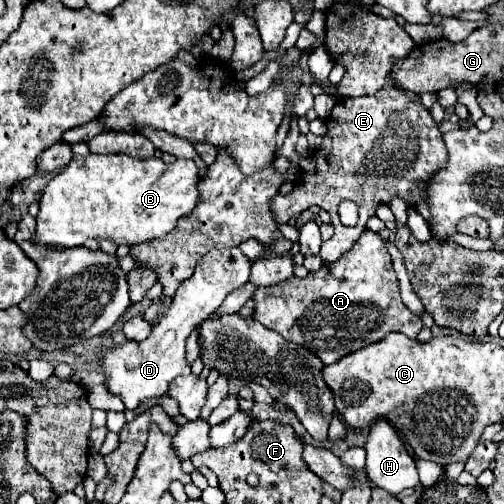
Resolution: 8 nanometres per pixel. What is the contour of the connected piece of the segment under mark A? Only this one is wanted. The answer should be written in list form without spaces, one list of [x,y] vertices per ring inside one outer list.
[[[364,230],[356,244],[334,264],[322,264],[318,272],[310,272],[306,278],[290,276],[280,284],[266,288],[260,286],[252,294],[252,300],[256,304],[252,314],[254,320],[282,334],[288,342],[302,344],[308,350],[316,352],[316,356],[320,356],[320,360],[326,366],[338,362],[342,356],[350,352],[364,348],[366,344],[382,340],[390,332],[402,332],[410,338],[416,338],[418,332],[422,330],[422,320],[414,312],[410,312],[400,298],[400,284],[392,268],[392,260],[384,246],[384,240],[380,238],[380,234],[374,234],[370,230]]]

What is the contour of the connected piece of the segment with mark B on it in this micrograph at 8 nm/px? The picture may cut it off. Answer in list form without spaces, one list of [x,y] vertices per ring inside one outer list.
[[[88,154],[88,156],[78,156],[74,158],[60,174],[56,174],[44,188],[44,194],[40,198],[40,212],[36,216],[36,234],[34,234],[34,242],[38,244],[46,244],[46,246],[54,246],[54,248],[72,248],[72,246],[82,246],[86,242],[86,238],[110,238],[116,244],[142,244],[154,238],[160,238],[164,234],[168,234],[174,226],[176,220],[180,216],[186,216],[188,212],[192,212],[200,200],[200,192],[198,192],[198,184],[200,184],[200,168],[196,166],[194,160],[176,160],[174,164],[166,164],[162,158],[134,158],[128,154]]]

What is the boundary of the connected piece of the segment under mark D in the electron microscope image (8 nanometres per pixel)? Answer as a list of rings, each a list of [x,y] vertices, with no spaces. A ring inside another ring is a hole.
[[[238,248],[226,250],[210,250],[200,258],[192,278],[188,278],[168,310],[160,316],[160,324],[154,326],[152,334],[144,342],[126,340],[124,344],[110,344],[98,350],[92,360],[92,368],[106,376],[106,390],[118,396],[128,410],[136,410],[142,400],[164,396],[168,386],[182,374],[190,374],[190,366],[186,362],[186,338],[202,320],[208,318],[212,310],[216,310],[228,292],[242,288],[250,276],[250,260]]]

